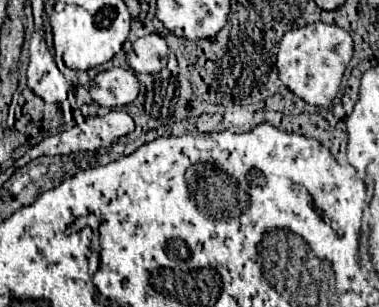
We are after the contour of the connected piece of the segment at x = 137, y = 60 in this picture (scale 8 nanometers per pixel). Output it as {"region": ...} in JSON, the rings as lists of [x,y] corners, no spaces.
{"region":[[[149,34],[133,42],[133,50],[127,56],[127,64],[141,74],[157,74],[167,60],[167,44],[159,34]]]}

